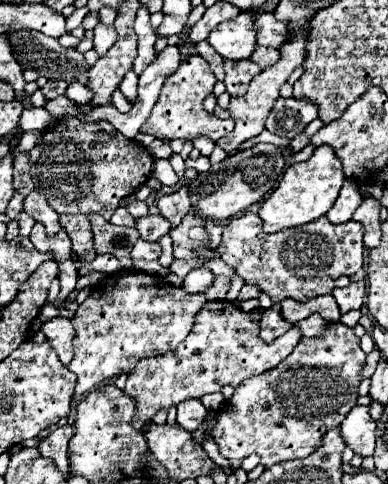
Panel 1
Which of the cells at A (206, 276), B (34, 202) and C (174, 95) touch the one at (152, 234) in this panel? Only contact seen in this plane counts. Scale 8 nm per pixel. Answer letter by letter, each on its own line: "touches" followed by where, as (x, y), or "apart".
A: apart
B: apart
C: apart

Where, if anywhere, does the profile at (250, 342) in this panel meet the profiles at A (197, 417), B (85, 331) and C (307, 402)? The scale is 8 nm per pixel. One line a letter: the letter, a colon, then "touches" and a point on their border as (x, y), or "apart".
A: touches (187, 399)
B: touches (175, 347)
C: touches (255, 375)

